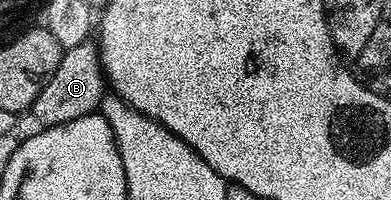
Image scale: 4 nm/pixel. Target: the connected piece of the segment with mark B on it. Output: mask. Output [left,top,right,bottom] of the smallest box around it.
[29,42,105,128]

